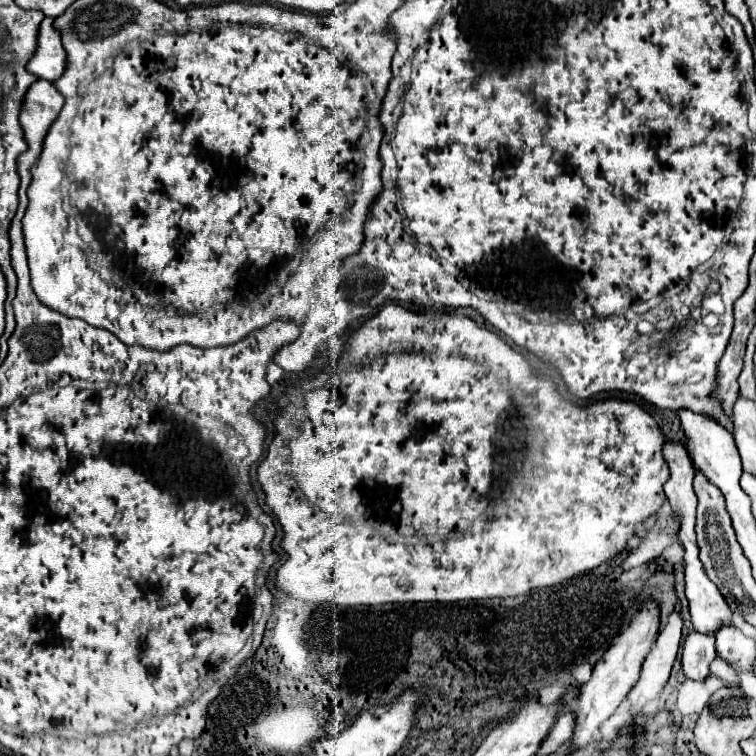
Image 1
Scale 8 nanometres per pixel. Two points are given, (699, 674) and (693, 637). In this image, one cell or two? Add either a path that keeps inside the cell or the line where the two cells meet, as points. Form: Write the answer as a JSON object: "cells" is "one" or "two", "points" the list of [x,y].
{"cells":"one","points":[[692,657]]}

